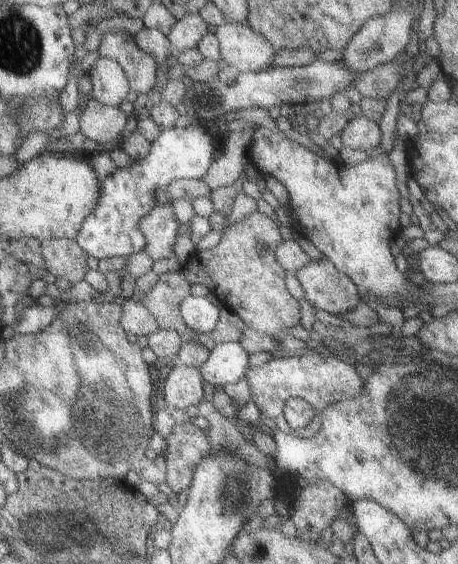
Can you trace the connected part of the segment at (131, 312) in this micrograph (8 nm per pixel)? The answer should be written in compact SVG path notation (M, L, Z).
M125 299L120 306L118 325L121 325L126 333L136 335L141 341L159 328L155 318L146 308L130 299Z

